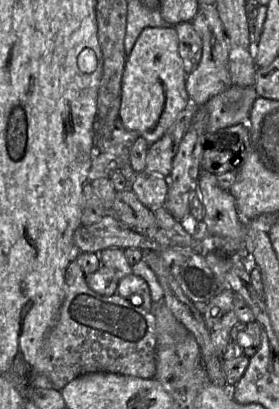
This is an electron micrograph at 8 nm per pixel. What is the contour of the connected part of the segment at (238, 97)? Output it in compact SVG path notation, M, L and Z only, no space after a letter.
M253 85L246 88L230 86L220 95L213 97L206 106L209 111L206 132L214 133L236 124L246 124L258 96Z

